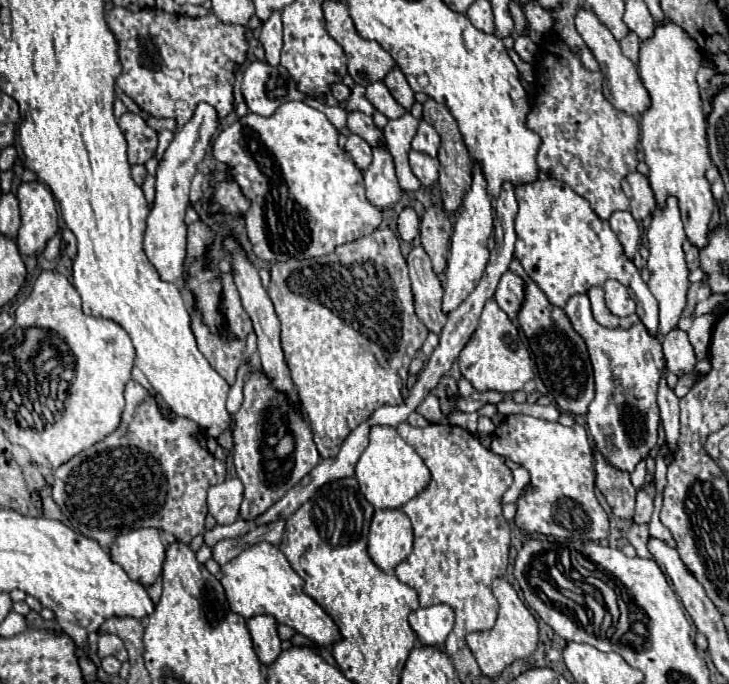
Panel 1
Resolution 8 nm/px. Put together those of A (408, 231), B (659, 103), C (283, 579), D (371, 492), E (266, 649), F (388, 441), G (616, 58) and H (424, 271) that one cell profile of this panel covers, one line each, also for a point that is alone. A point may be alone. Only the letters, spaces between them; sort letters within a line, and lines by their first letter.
A
B
C
D F
E
G
H

